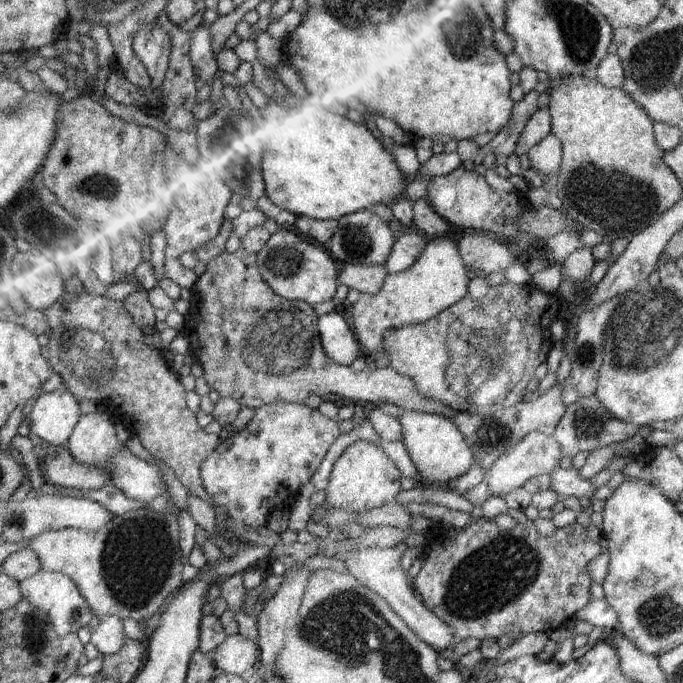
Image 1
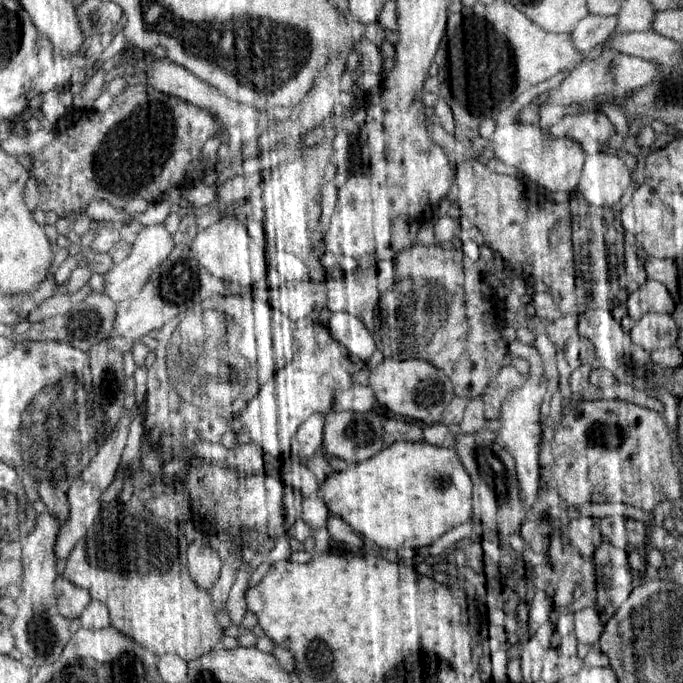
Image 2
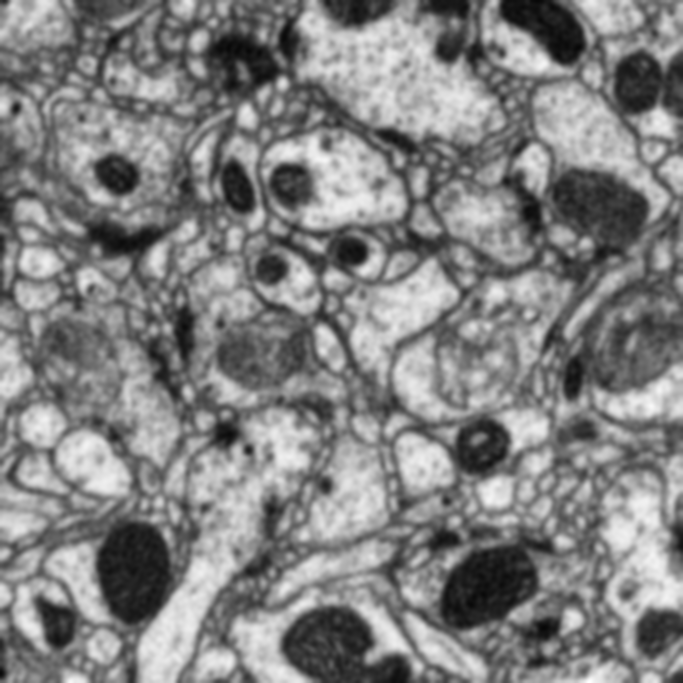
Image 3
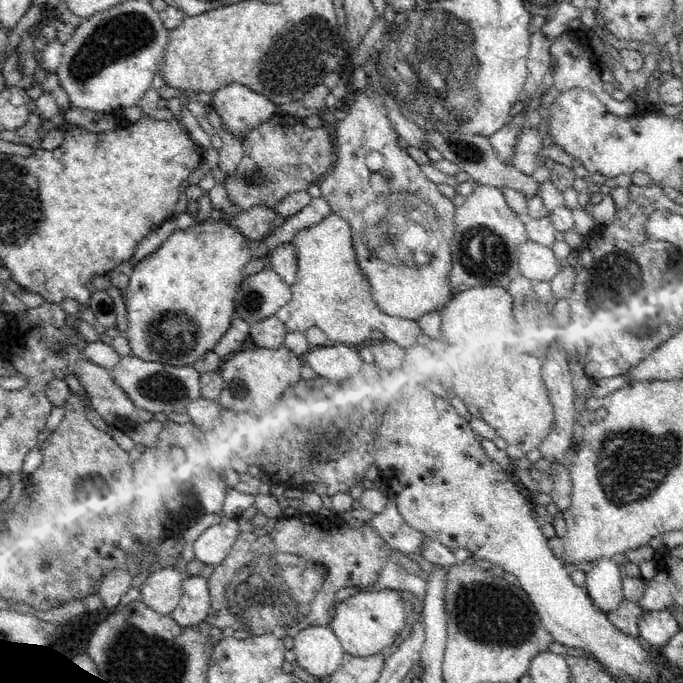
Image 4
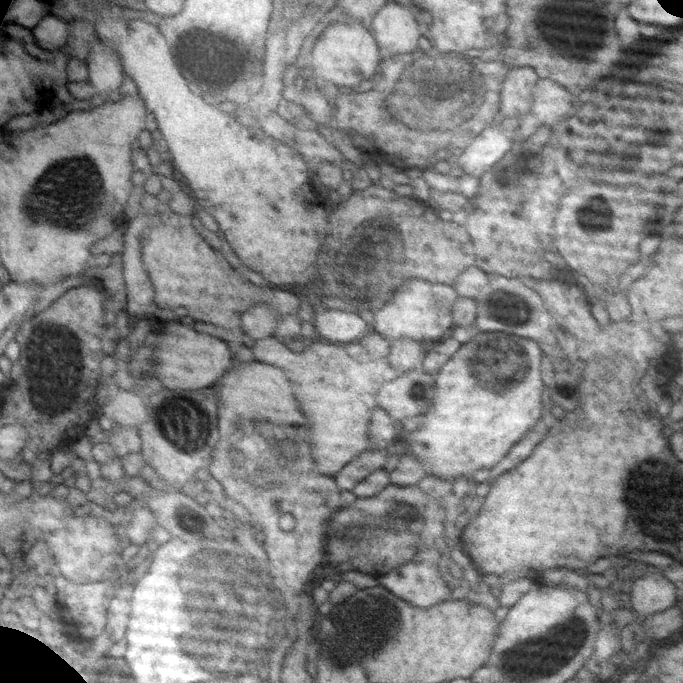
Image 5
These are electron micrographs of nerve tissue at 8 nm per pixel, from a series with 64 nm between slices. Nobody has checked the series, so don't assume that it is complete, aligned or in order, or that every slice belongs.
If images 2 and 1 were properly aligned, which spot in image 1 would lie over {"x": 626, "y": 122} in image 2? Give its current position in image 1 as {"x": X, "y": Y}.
{"x": 15, "y": 466}

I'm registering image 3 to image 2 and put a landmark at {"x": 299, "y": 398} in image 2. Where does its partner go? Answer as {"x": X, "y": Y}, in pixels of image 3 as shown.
{"x": 398, "y": 299}

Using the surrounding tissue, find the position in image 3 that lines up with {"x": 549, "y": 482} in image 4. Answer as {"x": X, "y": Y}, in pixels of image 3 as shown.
{"x": 280, "y": 579}

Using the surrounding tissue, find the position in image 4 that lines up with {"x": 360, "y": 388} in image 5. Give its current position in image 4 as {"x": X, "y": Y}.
{"x": 311, "y": 300}

